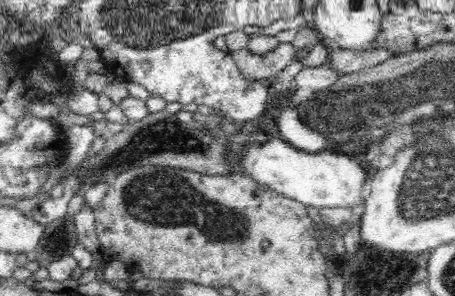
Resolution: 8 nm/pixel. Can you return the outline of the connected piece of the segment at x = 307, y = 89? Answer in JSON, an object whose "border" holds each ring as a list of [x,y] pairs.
{"border":[[[328,63],[319,65],[319,67],[304,65],[292,81],[296,90],[288,99],[289,106],[286,109],[298,108],[302,103],[313,99],[315,93],[330,87],[338,77]]]}

